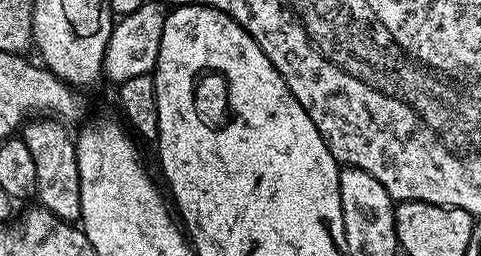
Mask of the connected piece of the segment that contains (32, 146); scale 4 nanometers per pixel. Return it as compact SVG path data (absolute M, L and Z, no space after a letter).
M32 117L23 124L22 138L26 149L30 149L34 166L38 172L35 198L39 206L45 207L54 217L67 223L76 223L82 209L80 174L76 156L76 140L65 124L51 117Z

